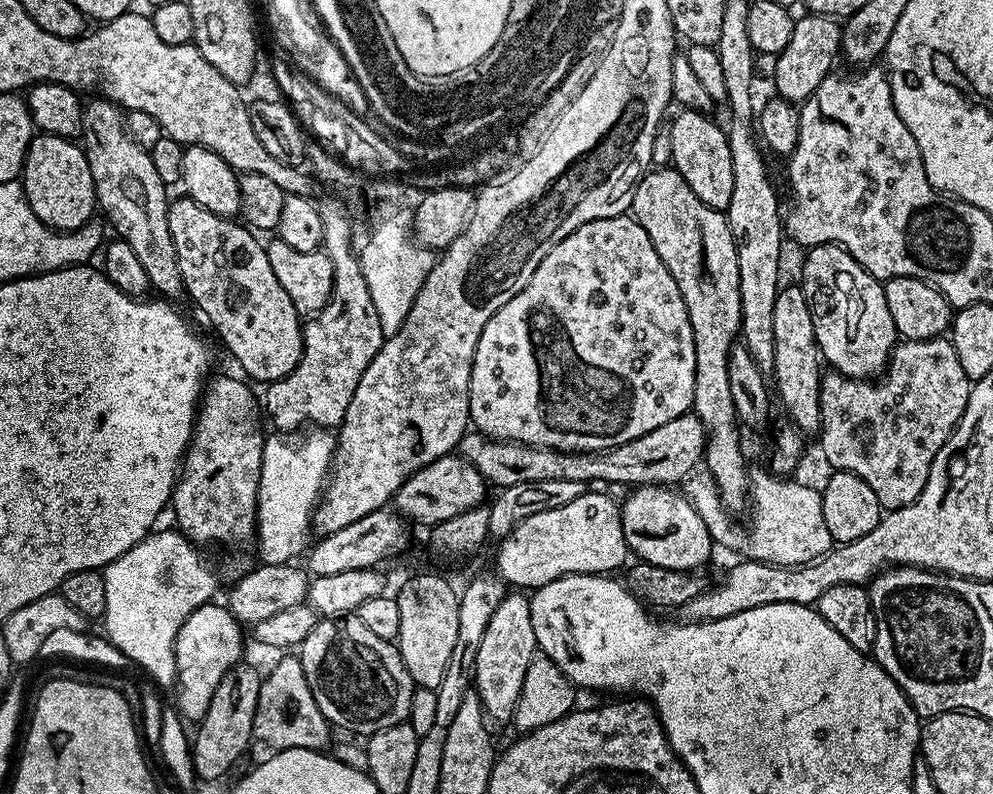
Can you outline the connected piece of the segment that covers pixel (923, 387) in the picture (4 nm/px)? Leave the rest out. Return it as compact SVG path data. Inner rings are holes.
M943 335L929 340L901 339L892 350L882 378L855 380L835 370L825 371L820 377L820 452L829 469L862 478L874 490L881 509L906 506L922 494L938 450L942 450L966 410L972 386L951 339Z

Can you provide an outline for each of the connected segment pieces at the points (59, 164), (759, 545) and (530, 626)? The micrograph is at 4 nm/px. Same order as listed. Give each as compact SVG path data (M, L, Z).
M47 134L33 135L24 159L22 183L30 210L34 210L34 214L46 227L55 228L57 232L73 232L81 228L93 219L97 211L96 187L90 174L90 162L83 147L75 139Z
M753 471L750 476L750 500L756 504L756 529L752 532L751 559L764 564L794 568L811 564L827 554L834 541L822 518L822 498L819 487L795 484L792 478L781 478L771 471Z
M509 591L502 598L498 610L494 610L494 618L486 625L486 634L482 634L482 643L478 645L478 658L474 662L474 691L484 707L484 715L493 725L508 724L516 713L516 703L522 694L522 682L526 682L526 670L530 670L530 662L538 654L536 635L534 634L534 618L530 618L531 599L523 591Z

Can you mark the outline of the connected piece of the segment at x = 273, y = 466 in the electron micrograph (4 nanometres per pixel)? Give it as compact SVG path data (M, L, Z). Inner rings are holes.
M319 426L309 427L303 434L272 435L265 439L260 463L256 540L260 544L259 559L263 563L287 564L295 561L295 556L309 547L312 515L330 475L332 456L336 453L336 436L329 429Z

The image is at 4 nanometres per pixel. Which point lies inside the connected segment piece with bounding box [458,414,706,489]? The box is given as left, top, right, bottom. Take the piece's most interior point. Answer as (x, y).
(662, 458)

